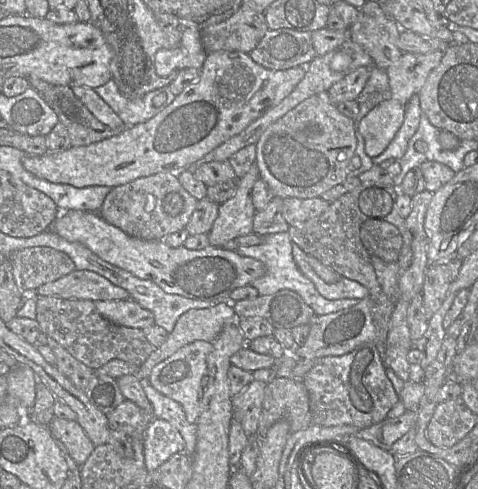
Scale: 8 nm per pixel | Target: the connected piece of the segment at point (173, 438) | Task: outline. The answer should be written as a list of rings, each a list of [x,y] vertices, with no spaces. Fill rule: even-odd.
[[[153,419],[144,437],[144,461],[149,473],[154,472],[175,453],[185,453],[185,440],[168,421]]]

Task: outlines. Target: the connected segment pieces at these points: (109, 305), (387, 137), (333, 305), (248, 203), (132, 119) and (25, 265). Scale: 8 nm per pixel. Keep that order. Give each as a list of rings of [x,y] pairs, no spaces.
[[[133,299],[94,302],[98,312],[113,324],[143,330],[155,324],[154,315]]]
[[[393,98],[376,105],[358,123],[358,131],[364,138],[365,152],[371,157],[379,156],[401,128],[405,117],[405,105]]]
[[[279,232],[266,235],[263,242],[253,246],[241,246],[236,252],[245,257],[251,257],[261,261],[266,268],[265,274],[255,279],[251,285],[255,287],[260,296],[274,294],[280,290],[288,289],[297,293],[312,308],[316,316],[323,316],[343,309],[347,309],[359,303],[359,299],[328,300],[316,289],[313,282],[308,279],[298,268],[292,254],[292,240],[288,232]]]
[[[253,163],[244,177],[238,180],[234,195],[219,204],[218,216],[208,233],[210,246],[222,246],[237,237],[253,232],[256,213],[252,202],[252,188],[259,179],[259,169]]]
[[[112,78],[104,85],[94,88],[94,91],[119,116],[126,127],[151,119],[176,97],[166,86],[150,91],[142,97],[128,99],[120,93]]]
[[[47,246],[24,248],[8,258],[12,263],[14,281],[23,293],[36,292],[41,285],[76,269],[66,253]]]

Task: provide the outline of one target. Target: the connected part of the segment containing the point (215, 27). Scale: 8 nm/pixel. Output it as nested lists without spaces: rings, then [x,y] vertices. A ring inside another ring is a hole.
[[[240,6],[227,19],[202,26],[202,44],[207,54],[220,50],[249,54],[267,31],[263,13]]]

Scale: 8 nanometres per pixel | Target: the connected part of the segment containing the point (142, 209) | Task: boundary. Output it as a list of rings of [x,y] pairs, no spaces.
[[[159,172],[112,188],[98,214],[129,236],[160,241],[185,228],[197,202],[179,183],[177,173]]]

